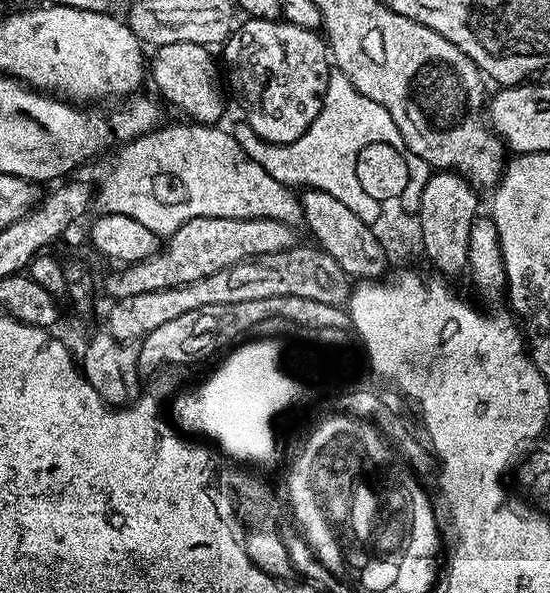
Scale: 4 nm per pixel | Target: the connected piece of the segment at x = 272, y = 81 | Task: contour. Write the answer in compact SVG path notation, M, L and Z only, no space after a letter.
M246 17L244 21L238 25L237 29L233 31L232 36L223 44L223 50L225 50L225 64L223 60L223 70L226 75L229 73L229 80L227 76L228 89L230 91L233 89L234 92L237 93L237 98L241 101L242 108L245 109L243 121L245 121L259 137L268 142L274 142L275 144L287 144L291 140L297 140L299 136L303 136L303 132L307 132L307 128L311 128L315 116L319 116L319 112L321 111L321 101L325 99L327 84L329 83L329 71L331 69L331 55L326 39L322 37L318 31L299 28L295 24L284 20Z

